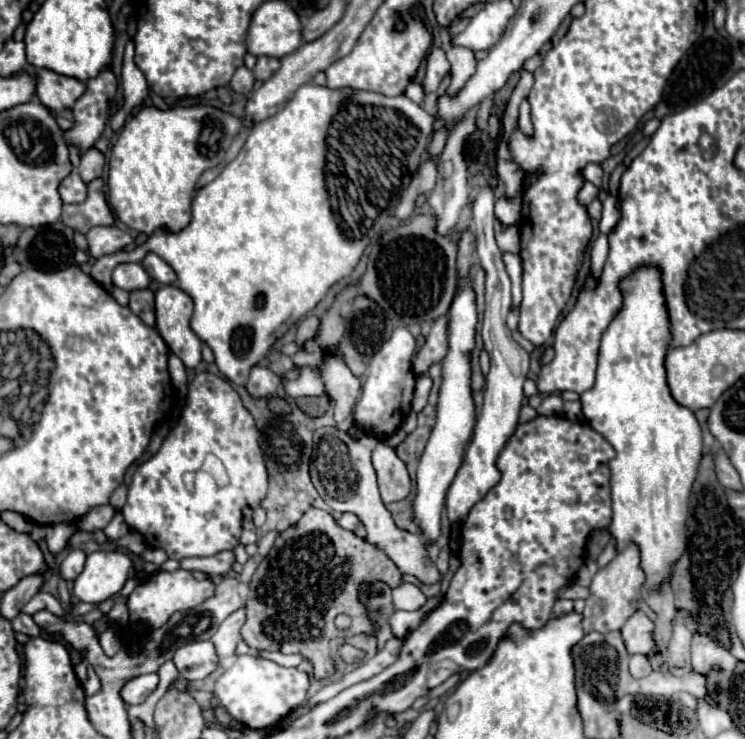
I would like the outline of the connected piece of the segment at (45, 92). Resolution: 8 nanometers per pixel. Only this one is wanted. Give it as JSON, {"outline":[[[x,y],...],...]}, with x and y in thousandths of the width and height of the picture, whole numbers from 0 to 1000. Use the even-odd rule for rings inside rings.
{"outline":[[[56,93],[48,101],[48,129],[54,139],[75,153],[83,147],[94,147],[113,120],[115,115],[110,110],[78,101],[67,93]]]}

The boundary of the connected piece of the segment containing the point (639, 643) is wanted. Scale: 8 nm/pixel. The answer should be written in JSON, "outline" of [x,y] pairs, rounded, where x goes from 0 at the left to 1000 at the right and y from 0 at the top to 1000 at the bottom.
{"outline":[[[854,827],[835,848],[835,862],[840,865],[843,884],[872,884],[878,878],[878,843],[862,827]]]}

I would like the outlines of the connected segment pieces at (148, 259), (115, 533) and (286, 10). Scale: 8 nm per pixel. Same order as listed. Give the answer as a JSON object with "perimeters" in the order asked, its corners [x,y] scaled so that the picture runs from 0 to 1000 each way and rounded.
{"perimeters":[[[[199,342],[191,353],[191,359],[196,365],[196,369],[215,386],[231,386],[236,380],[236,369],[231,367],[231,361],[215,350],[209,342]]],[[[161,691],[153,697],[153,702],[150,702],[150,705],[142,710],[142,716],[140,716],[140,721],[142,721],[148,729],[161,729],[161,727],[166,727],[172,719],[174,719],[174,713],[172,713],[169,705],[164,702],[164,694],[161,694]]],[[[357,1],[336,26],[330,64],[341,77],[360,74],[376,80],[405,61],[400,47],[405,47],[405,34],[384,1]]]]}

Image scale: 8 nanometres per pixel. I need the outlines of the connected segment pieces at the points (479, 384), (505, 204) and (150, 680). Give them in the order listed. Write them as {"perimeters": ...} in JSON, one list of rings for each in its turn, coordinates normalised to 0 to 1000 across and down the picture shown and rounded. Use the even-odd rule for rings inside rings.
{"perimeters":[[[[636,472],[636,507],[634,507],[634,524],[636,529],[644,529],[650,524],[650,507],[644,505],[644,491],[642,491],[642,472]]],[[[671,267],[666,272],[666,294],[671,296],[674,304],[693,304],[698,296],[698,267],[693,269]]],[[[209,911],[188,913],[185,919],[174,919],[174,924],[169,924],[169,930],[164,932],[164,946],[169,946],[172,954],[185,954],[212,930],[212,922],[215,919]]]]}

